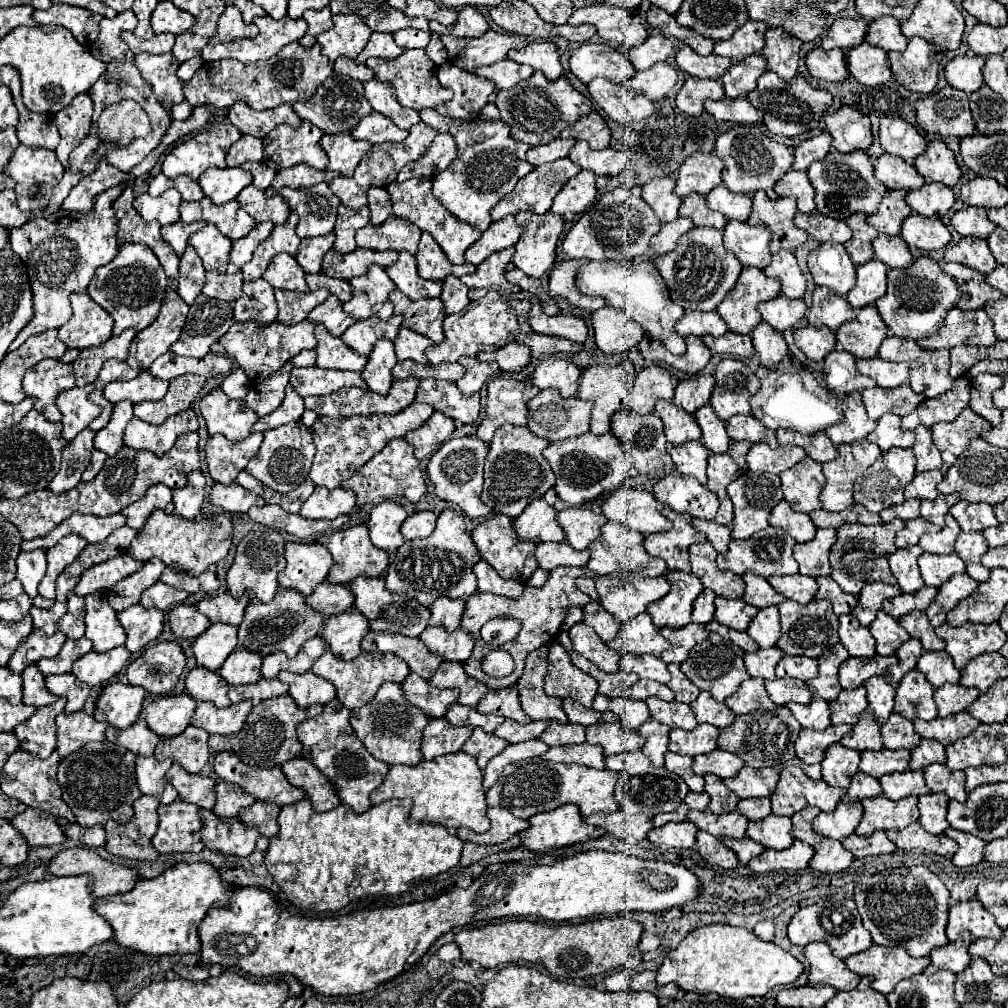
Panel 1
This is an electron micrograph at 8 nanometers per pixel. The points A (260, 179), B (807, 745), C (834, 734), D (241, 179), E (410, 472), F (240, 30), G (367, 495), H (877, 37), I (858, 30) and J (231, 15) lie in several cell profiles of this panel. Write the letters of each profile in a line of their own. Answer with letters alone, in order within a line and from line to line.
A
B C
D
E G
F J
H
I

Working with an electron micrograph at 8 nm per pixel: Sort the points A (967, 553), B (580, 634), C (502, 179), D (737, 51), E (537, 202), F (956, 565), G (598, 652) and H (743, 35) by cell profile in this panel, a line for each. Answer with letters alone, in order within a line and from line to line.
A
B G
C
D H
E
F

